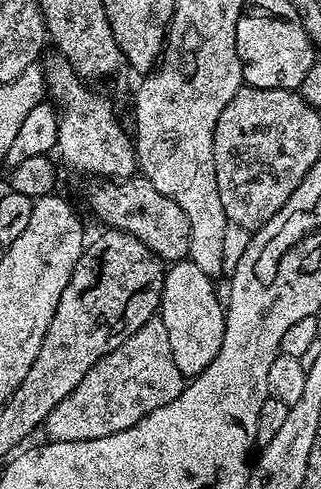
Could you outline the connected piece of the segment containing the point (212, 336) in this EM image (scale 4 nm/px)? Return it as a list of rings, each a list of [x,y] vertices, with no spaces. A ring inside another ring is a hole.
[[[183,261],[166,267],[160,318],[164,321],[164,329],[168,329],[168,345],[172,345],[176,369],[180,369],[183,377],[193,377],[208,369],[224,341],[226,313],[214,283],[215,280],[195,263]]]

